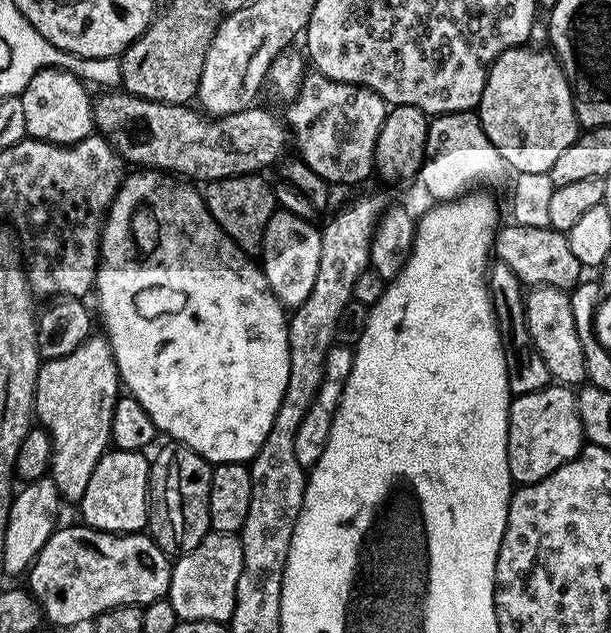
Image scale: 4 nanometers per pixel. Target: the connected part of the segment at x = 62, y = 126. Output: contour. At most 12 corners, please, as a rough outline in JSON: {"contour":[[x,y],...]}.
{"contour":[[43,68],[19,95],[47,144],[93,135],[93,97],[67,68]]}

